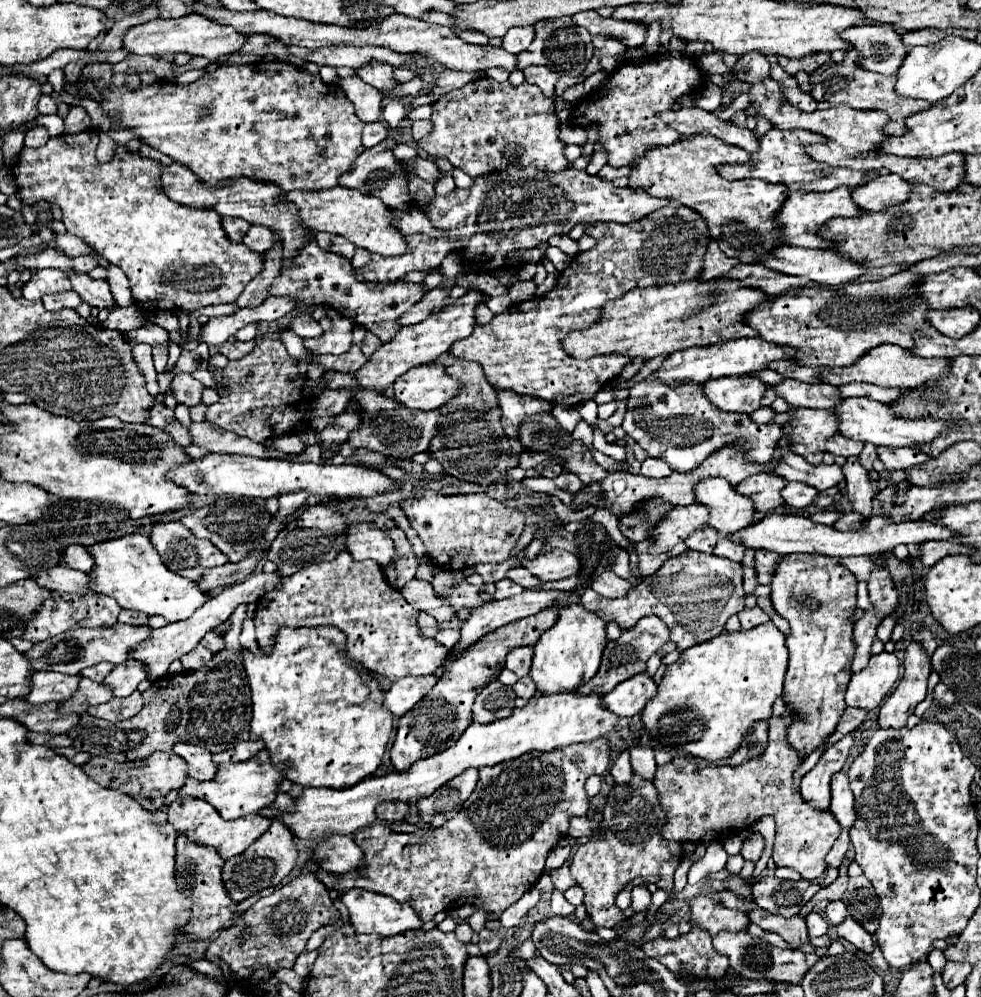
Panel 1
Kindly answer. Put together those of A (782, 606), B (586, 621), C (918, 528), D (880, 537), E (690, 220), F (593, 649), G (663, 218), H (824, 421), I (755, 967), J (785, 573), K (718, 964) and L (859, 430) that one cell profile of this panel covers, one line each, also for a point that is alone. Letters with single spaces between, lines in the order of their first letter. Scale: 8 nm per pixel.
A J
B F
C D
E G
H
I
K
L

